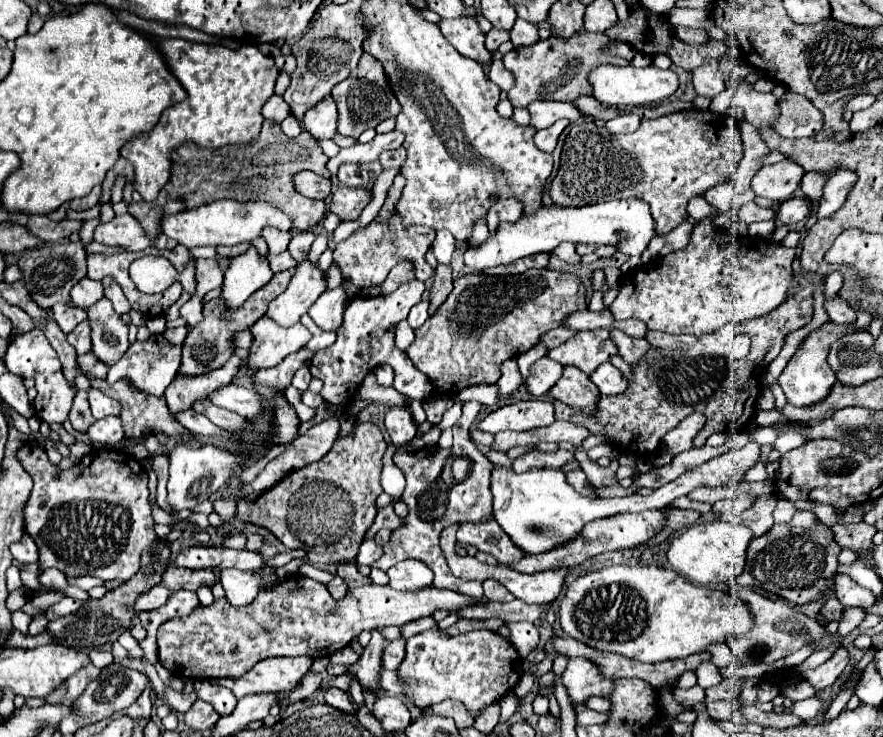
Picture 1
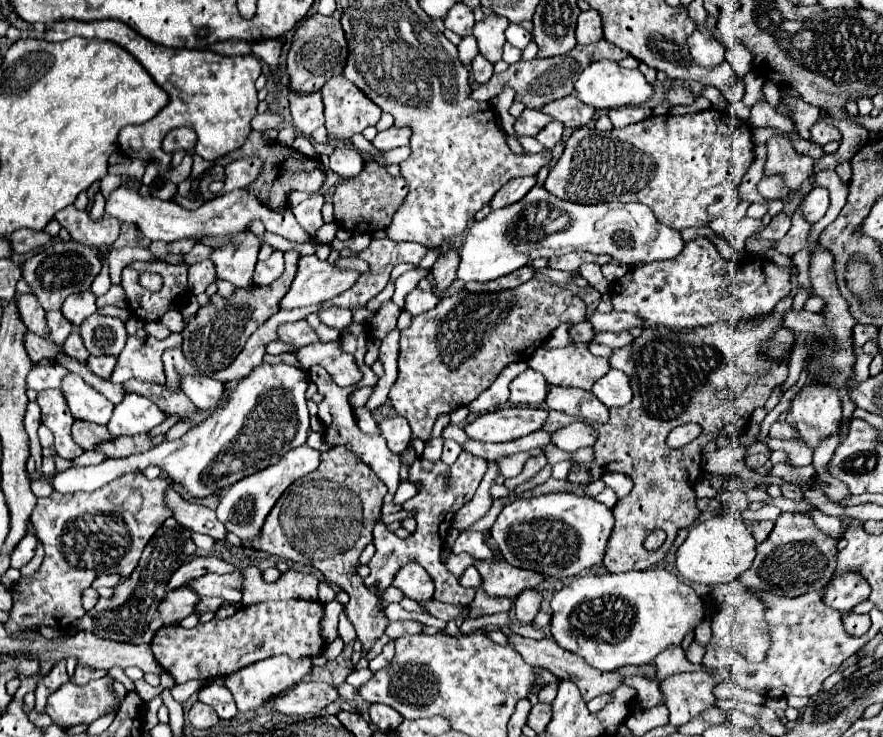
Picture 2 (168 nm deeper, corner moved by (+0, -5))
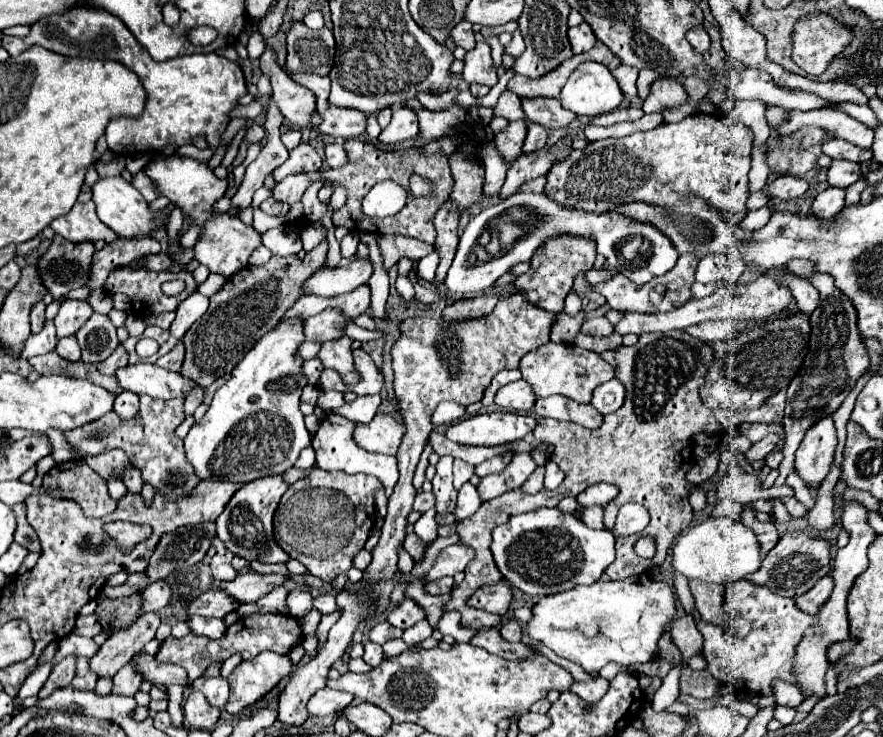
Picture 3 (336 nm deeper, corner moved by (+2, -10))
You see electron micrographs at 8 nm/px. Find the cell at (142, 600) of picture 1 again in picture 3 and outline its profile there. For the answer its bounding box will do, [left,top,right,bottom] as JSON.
[187,591,239,619]

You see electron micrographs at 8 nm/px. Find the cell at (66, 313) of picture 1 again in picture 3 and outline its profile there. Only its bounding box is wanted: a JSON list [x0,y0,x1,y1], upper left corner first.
[23,321,57,359]

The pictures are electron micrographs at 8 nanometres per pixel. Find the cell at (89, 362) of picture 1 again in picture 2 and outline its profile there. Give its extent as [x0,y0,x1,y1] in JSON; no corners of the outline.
[87,356,117,378]

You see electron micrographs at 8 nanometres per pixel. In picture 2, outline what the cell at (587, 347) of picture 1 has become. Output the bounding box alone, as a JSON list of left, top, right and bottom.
[527,342,609,390]

